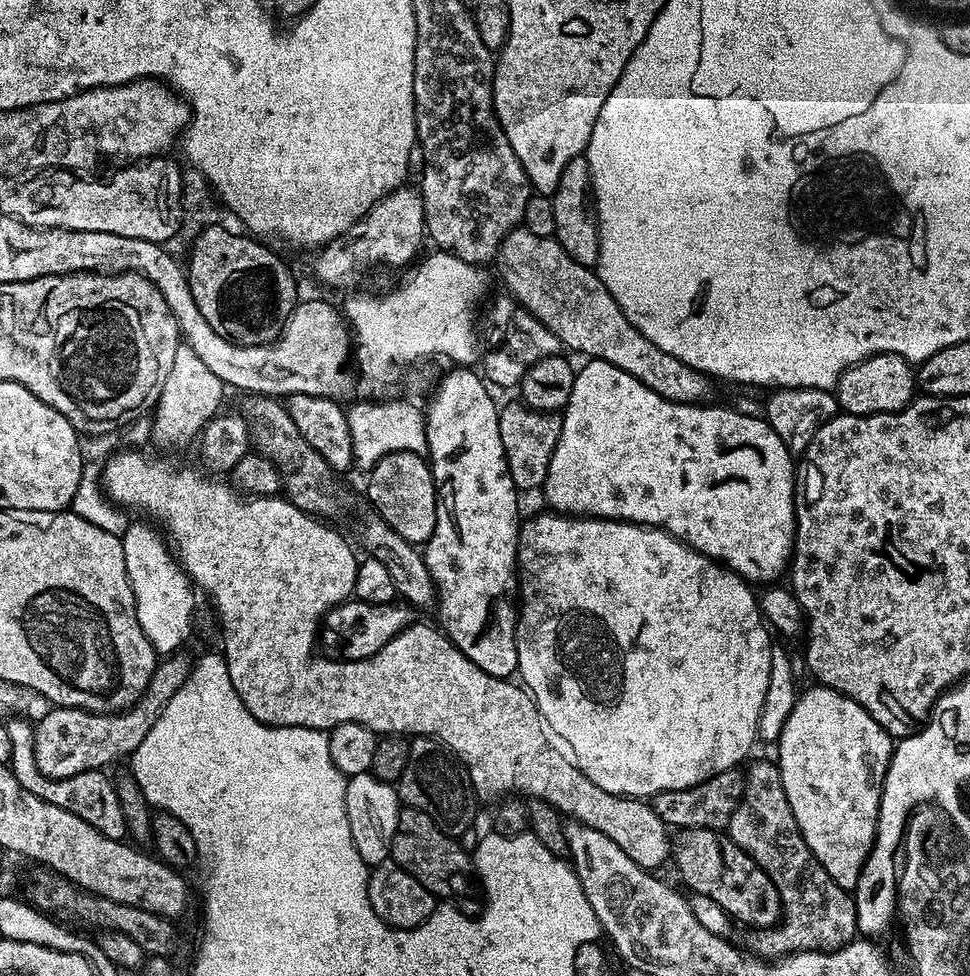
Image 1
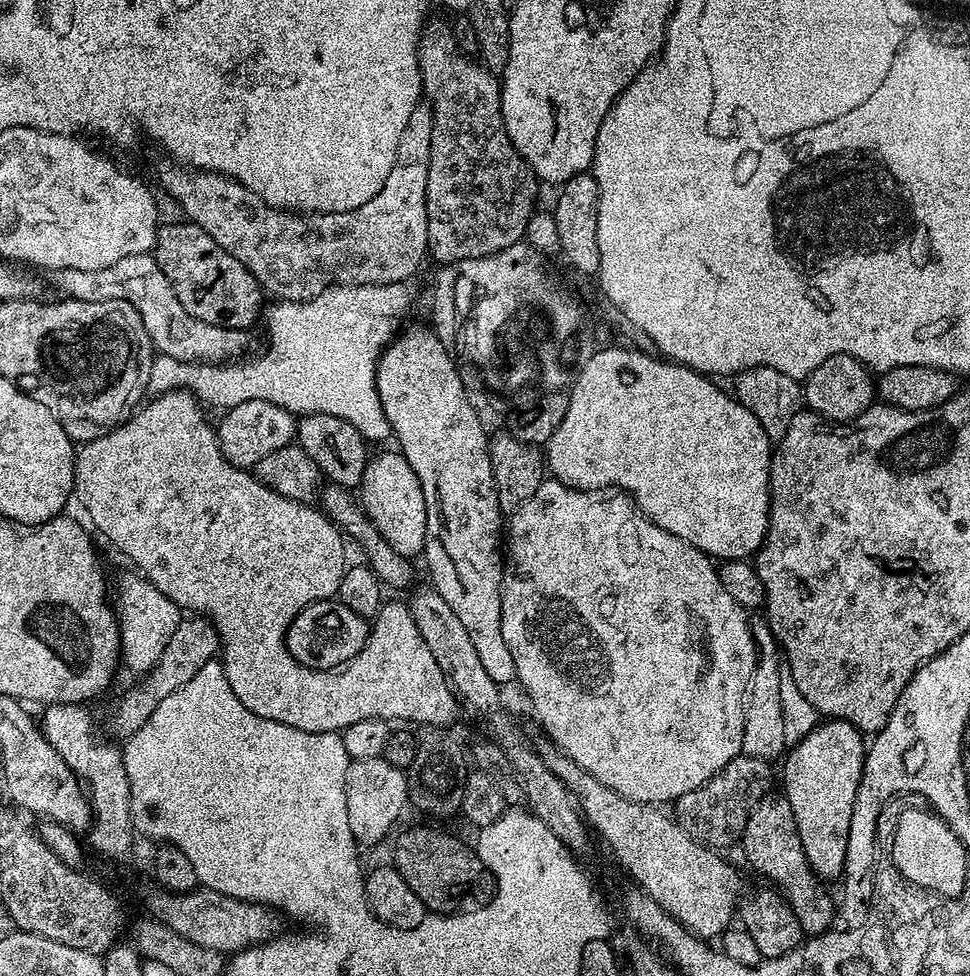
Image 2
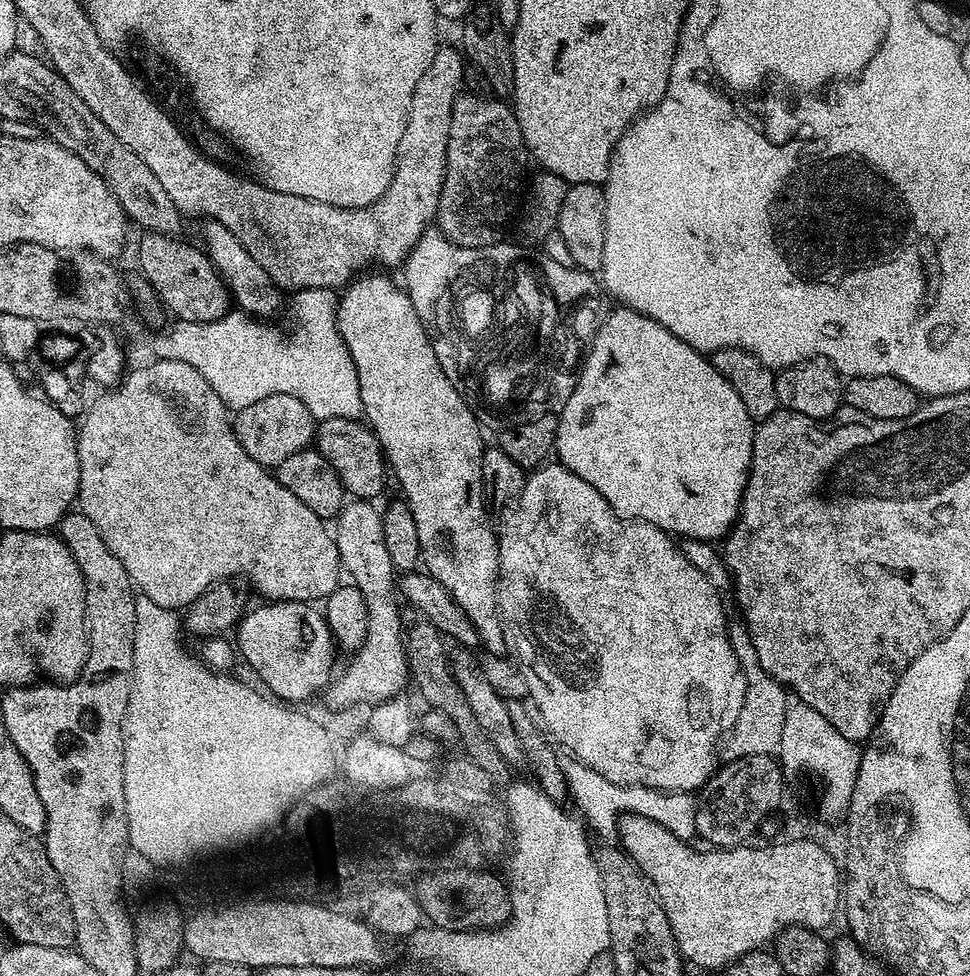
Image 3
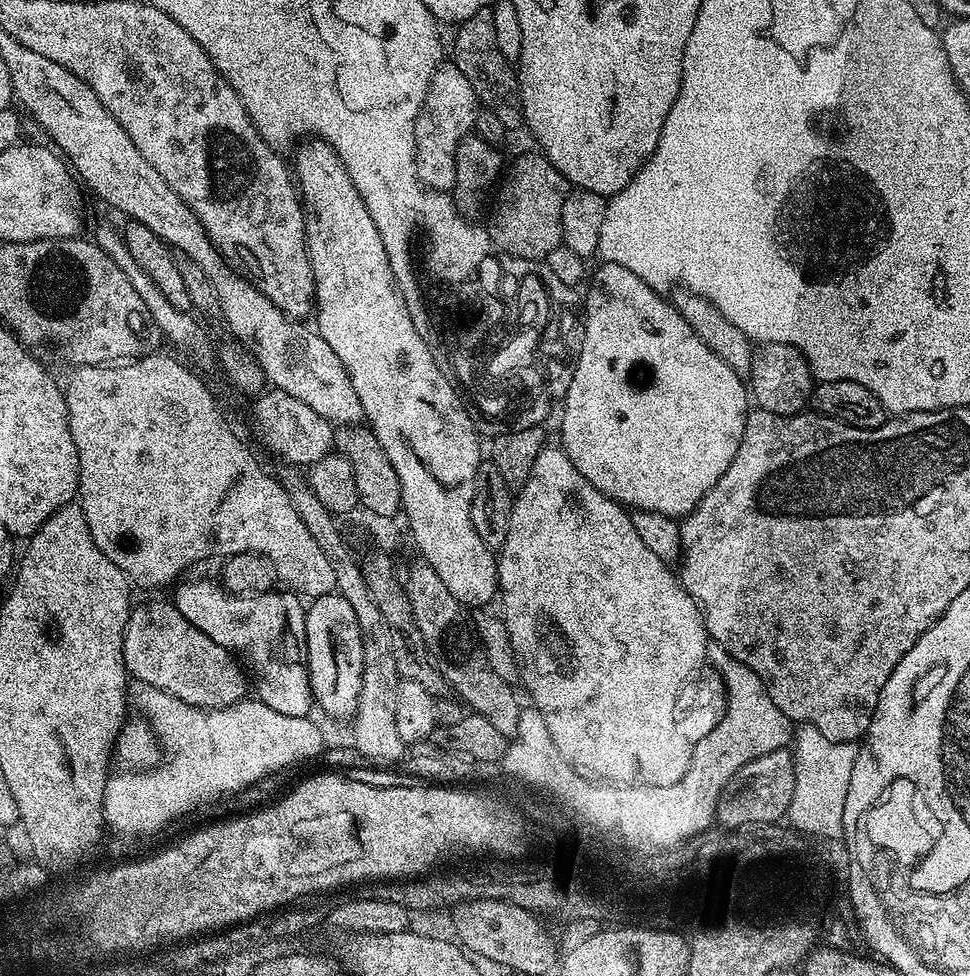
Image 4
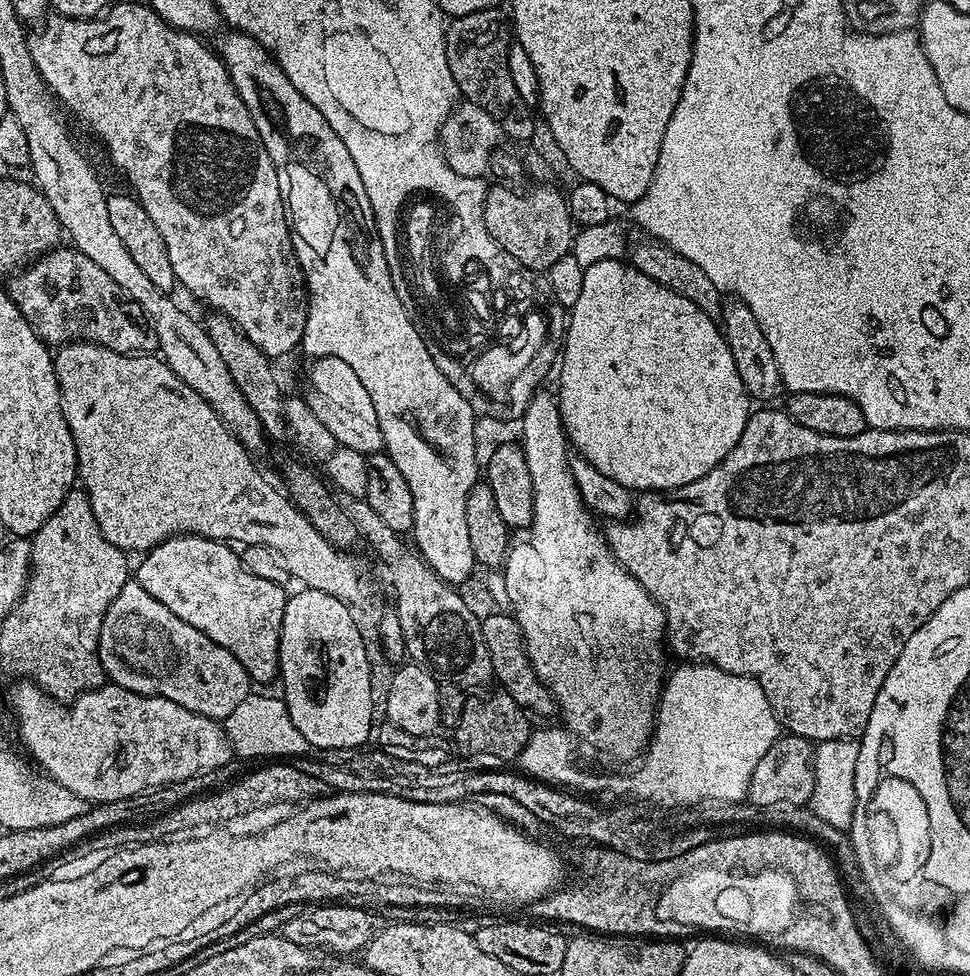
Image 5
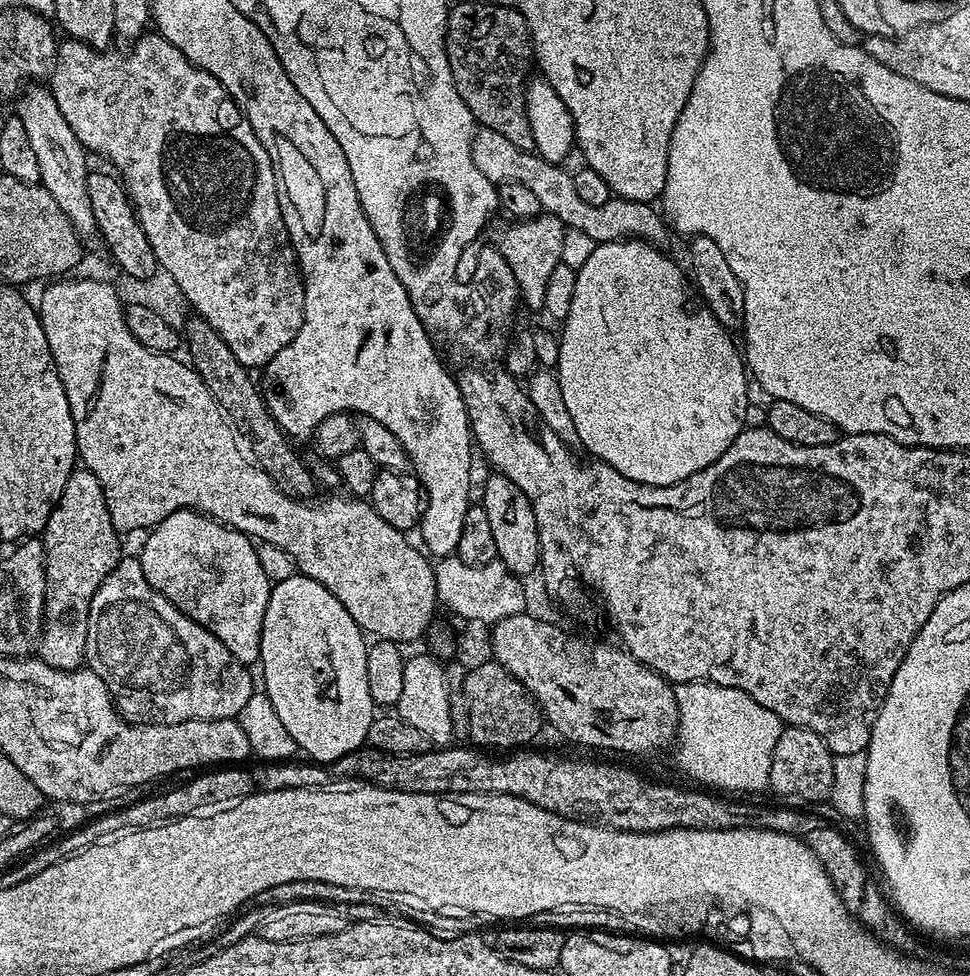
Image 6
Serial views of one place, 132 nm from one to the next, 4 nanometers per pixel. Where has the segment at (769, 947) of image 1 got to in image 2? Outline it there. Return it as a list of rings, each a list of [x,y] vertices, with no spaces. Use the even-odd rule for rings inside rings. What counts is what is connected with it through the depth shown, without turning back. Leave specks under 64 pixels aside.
[[[769,794],[756,803],[756,809],[746,822],[742,837],[744,856],[765,876],[773,880],[789,906],[798,918],[800,928],[806,934],[827,932],[833,927],[832,915],[836,908],[832,905],[832,896],[827,892],[819,876],[808,865],[802,842],[798,838],[798,826],[794,822],[794,810],[783,794]]]

